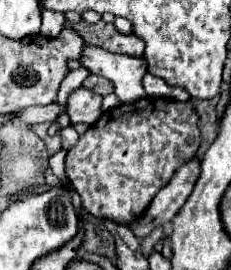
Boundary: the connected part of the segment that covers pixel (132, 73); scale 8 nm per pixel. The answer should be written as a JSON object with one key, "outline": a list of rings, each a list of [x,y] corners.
{"outline":[[[83,46],[79,64],[91,74],[109,78],[115,84],[115,94],[121,102],[135,102],[145,96],[141,78],[147,72],[143,58],[113,54],[99,46]]]}

